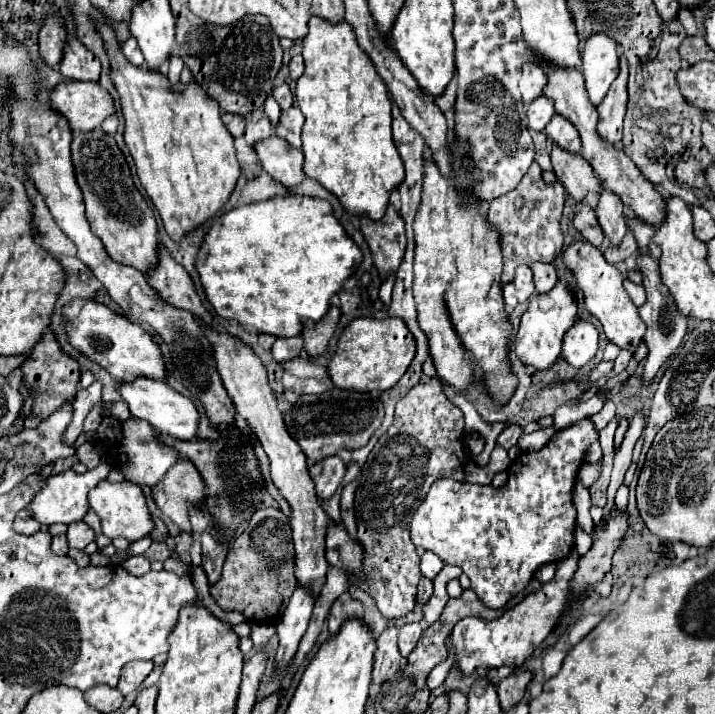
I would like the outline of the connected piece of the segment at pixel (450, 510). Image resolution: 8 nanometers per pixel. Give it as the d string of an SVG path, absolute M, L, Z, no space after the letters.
M588 419L574 423L572 427L558 431L546 447L540 451L520 453L510 469L508 483L504 487L492 485L472 485L458 483L454 479L438 479L424 503L412 517L410 535L416 547L424 547L434 551L444 563L460 567L472 583L472 591L484 601L490 609L500 609L514 595L524 591L524 587L532 581L534 573L546 563L558 563L568 557L574 549L574 527L576 527L576 507L572 501L572 489L578 475L578 467L582 465L584 453L590 443L598 439L594 425Z

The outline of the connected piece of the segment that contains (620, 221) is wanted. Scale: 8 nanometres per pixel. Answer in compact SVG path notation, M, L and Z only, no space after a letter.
M602 191L600 203L596 207L598 223L610 243L620 243L626 233L626 221L624 221L624 203L610 191Z

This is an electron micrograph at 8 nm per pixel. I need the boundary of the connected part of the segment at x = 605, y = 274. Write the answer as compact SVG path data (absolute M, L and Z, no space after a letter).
M578 241L578 243L570 245L564 251L564 263L576 275L578 287L584 291L586 309L602 323L602 329L604 329L608 341L612 341L620 349L626 349L634 355L636 347L644 339L646 325L640 321L638 309L636 309L636 305L632 303L632 299L628 297L624 285L622 285L624 279L622 279L620 271L604 259L600 249L594 249L592 245L586 245L586 241Z

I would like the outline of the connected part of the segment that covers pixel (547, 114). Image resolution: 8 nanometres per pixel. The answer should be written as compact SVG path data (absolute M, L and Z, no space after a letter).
M540 95L538 99L534 99L528 107L528 127L534 131L544 131L544 127L550 123L552 115L554 115L554 103Z

